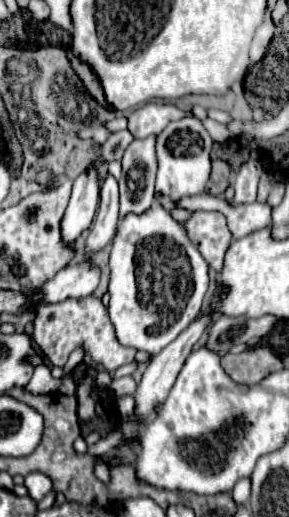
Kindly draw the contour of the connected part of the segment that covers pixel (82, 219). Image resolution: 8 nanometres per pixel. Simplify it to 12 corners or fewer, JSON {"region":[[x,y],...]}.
{"region":[[96,170],[74,180],[60,222],[64,246],[90,228],[100,202]]}

